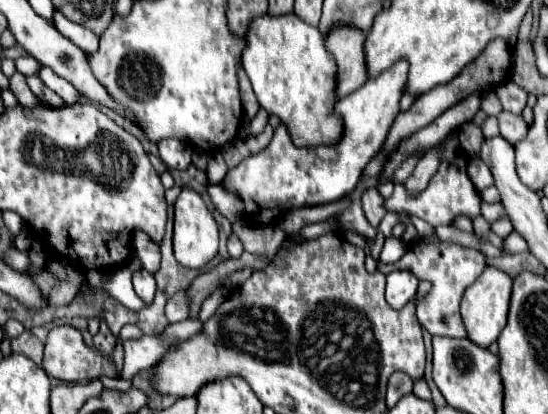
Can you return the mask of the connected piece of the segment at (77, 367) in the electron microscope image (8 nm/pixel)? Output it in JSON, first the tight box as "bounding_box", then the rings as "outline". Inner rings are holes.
{"bounding_box":[41,325,115,383],"outline":[[[59,325],[49,333],[41,367],[49,377],[55,377],[59,381],[69,381],[69,383],[85,383],[85,381],[95,381],[99,377],[115,377],[115,367],[111,357],[99,351],[91,351],[85,345],[81,333],[69,325]]]}

